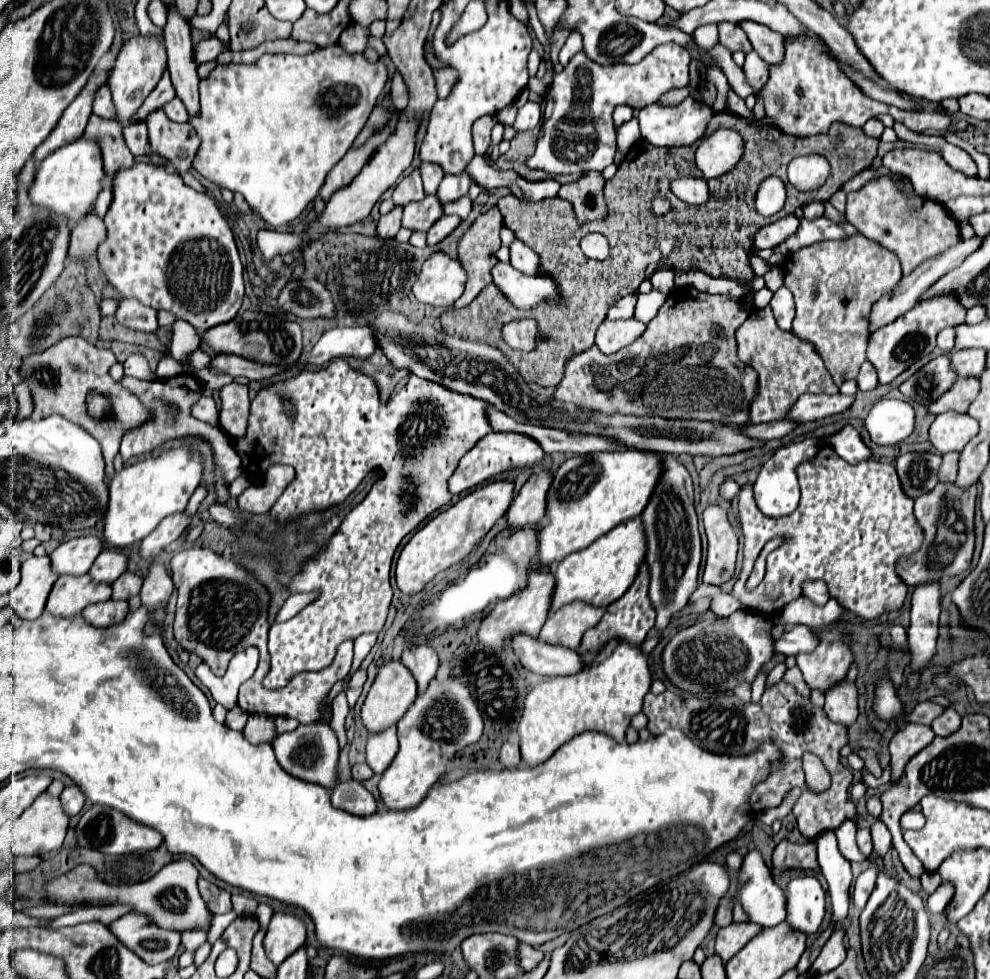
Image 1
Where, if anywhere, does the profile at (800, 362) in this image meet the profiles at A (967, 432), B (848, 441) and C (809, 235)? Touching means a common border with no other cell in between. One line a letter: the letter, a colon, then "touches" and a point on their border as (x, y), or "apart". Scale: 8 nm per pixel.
A: apart
B: apart
C: apart

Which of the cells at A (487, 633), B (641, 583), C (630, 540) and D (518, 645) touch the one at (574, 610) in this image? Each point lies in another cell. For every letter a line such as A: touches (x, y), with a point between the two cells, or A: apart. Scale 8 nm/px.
A: touches (542, 626)
B: touches (591, 627)
C: touches (577, 601)
D: touches (556, 644)

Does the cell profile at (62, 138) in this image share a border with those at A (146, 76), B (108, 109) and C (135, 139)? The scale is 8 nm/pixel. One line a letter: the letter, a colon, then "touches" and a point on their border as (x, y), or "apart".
A: touches (109, 75)
B: touches (95, 97)
C: apart

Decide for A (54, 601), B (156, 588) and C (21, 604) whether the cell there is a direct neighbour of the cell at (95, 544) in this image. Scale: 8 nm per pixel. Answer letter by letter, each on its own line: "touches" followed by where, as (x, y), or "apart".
A: touches (73, 574)
B: apart
C: touches (52, 567)

